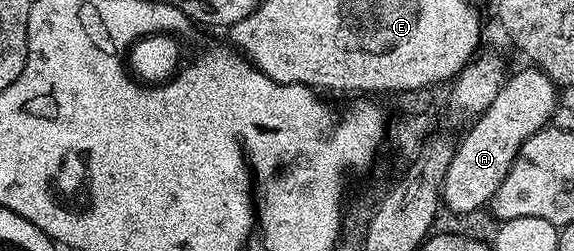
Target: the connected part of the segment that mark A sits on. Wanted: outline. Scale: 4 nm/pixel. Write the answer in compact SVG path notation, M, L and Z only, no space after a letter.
M525 65L514 75L512 72L502 83L495 101L472 120L473 128L456 144L441 186L444 206L449 206L457 215L469 215L484 203L486 206L507 175L507 169L511 169L523 141L546 126L558 106L558 88L547 73L534 65Z

